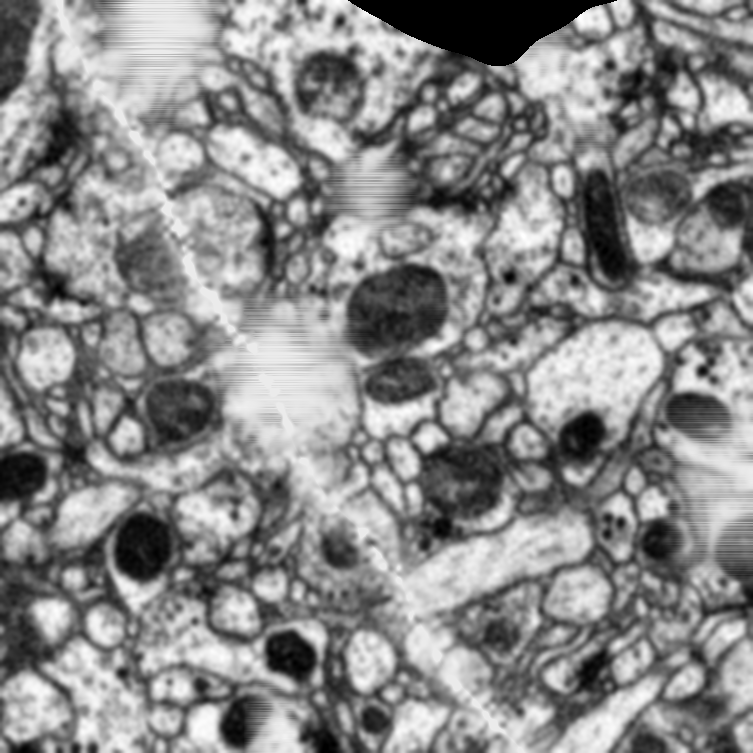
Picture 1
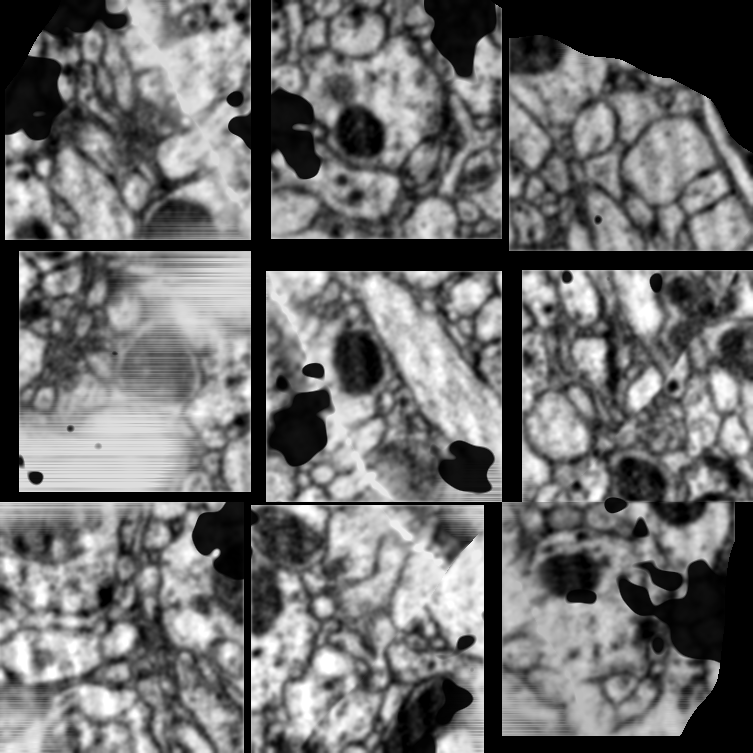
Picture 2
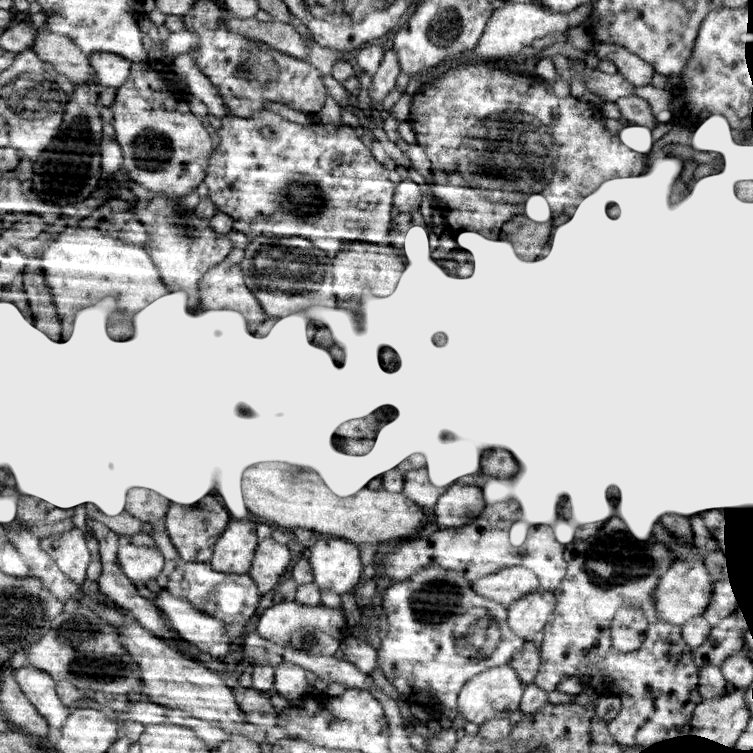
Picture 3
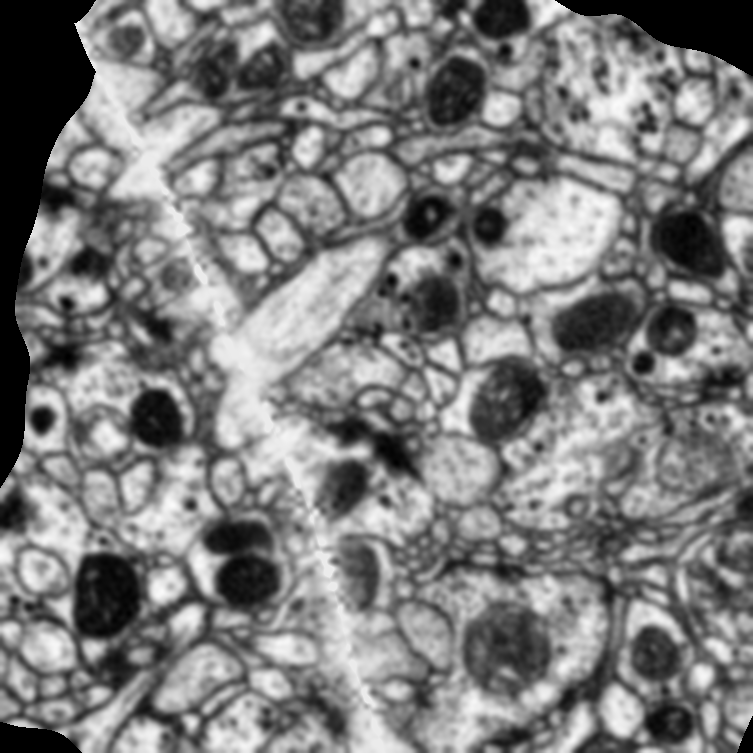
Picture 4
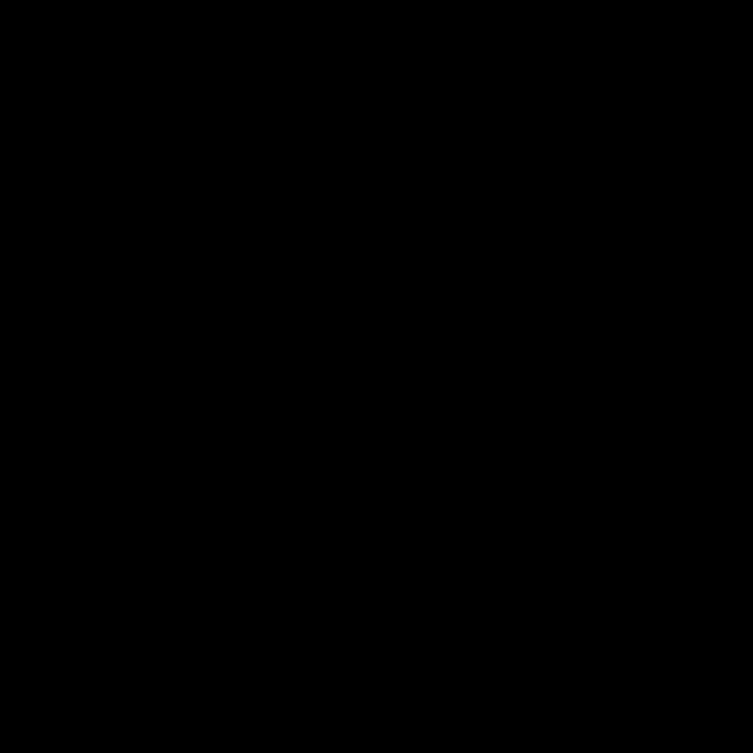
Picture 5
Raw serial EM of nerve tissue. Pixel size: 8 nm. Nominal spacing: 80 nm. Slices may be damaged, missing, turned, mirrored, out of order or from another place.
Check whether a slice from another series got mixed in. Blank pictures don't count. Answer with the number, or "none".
none

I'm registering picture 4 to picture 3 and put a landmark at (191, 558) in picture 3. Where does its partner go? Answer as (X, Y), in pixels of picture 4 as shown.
(286, 188)

